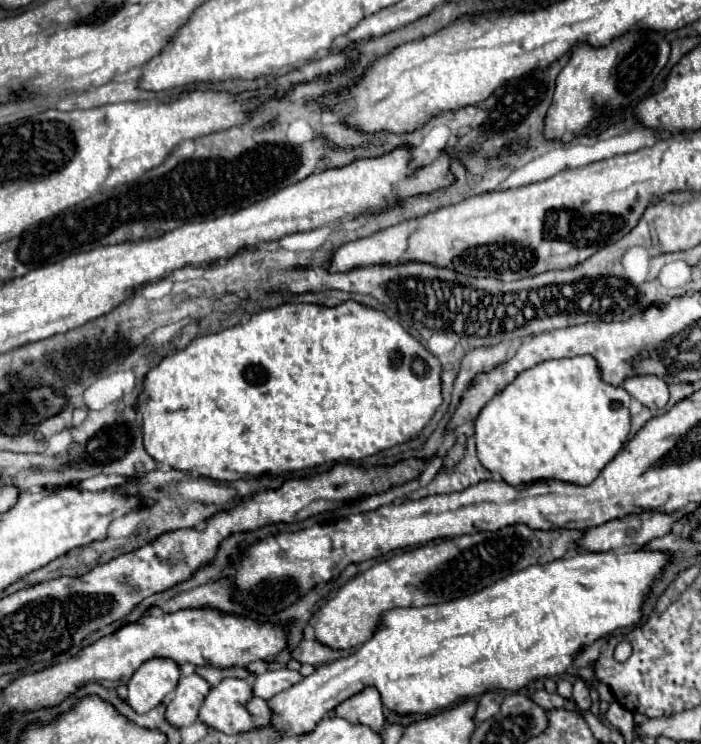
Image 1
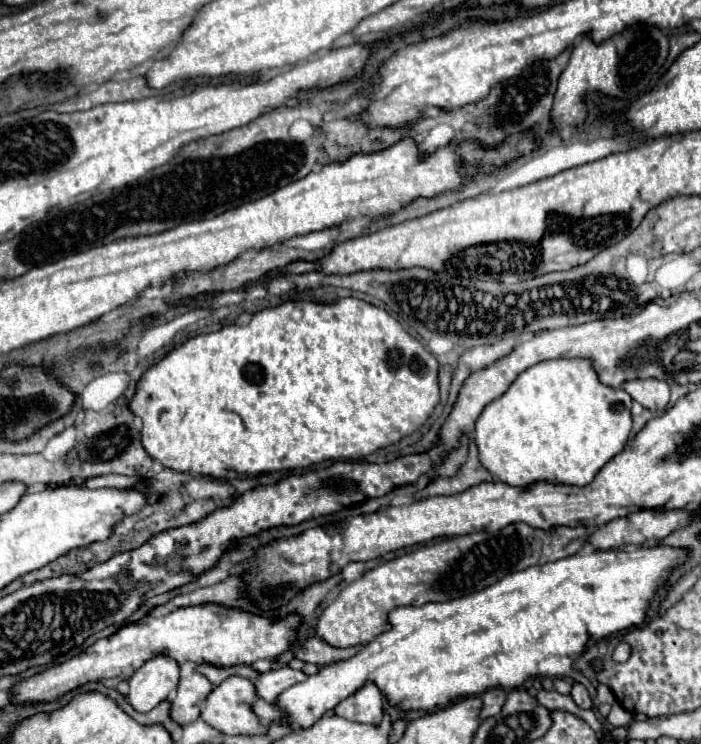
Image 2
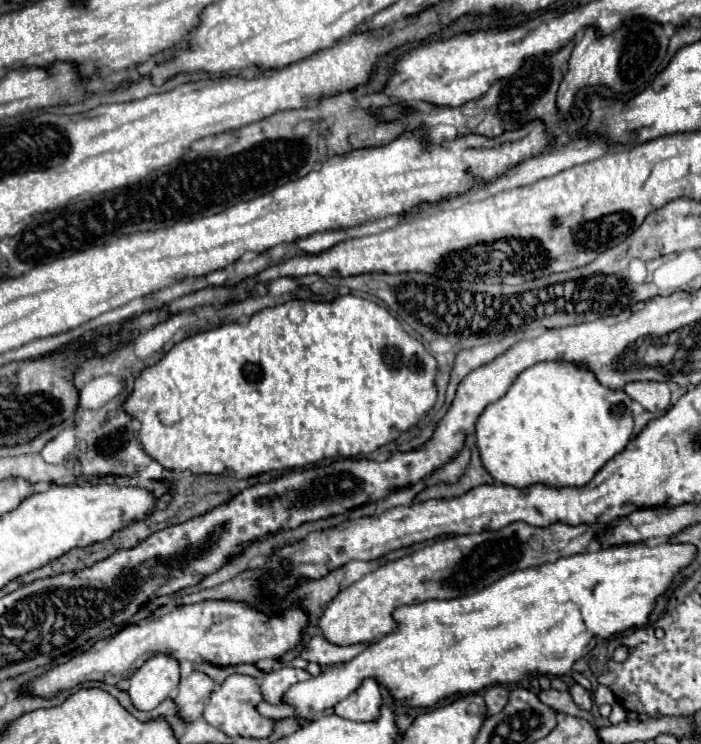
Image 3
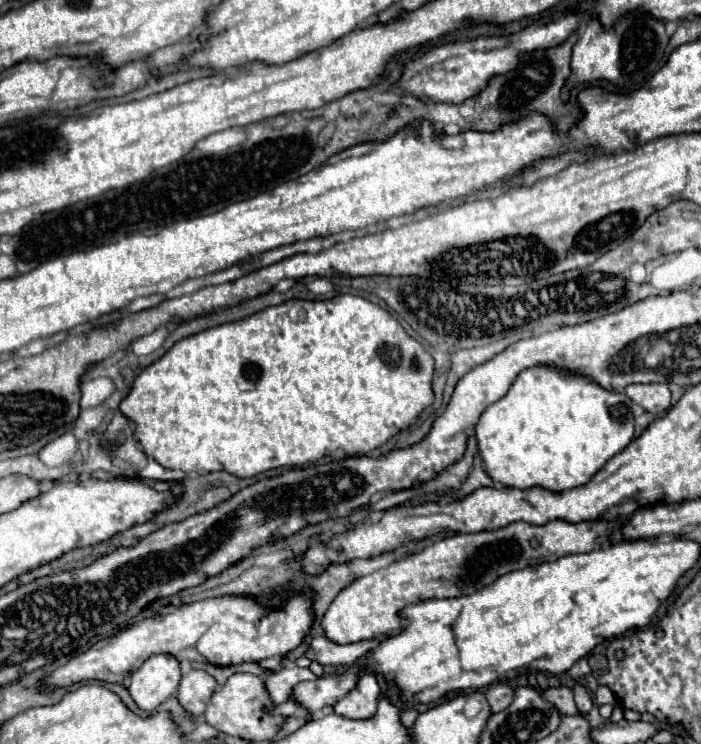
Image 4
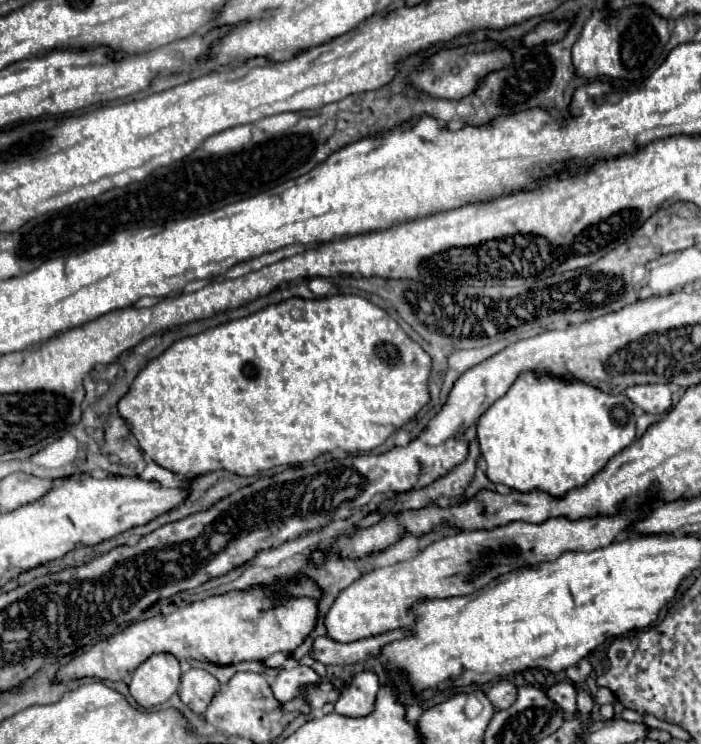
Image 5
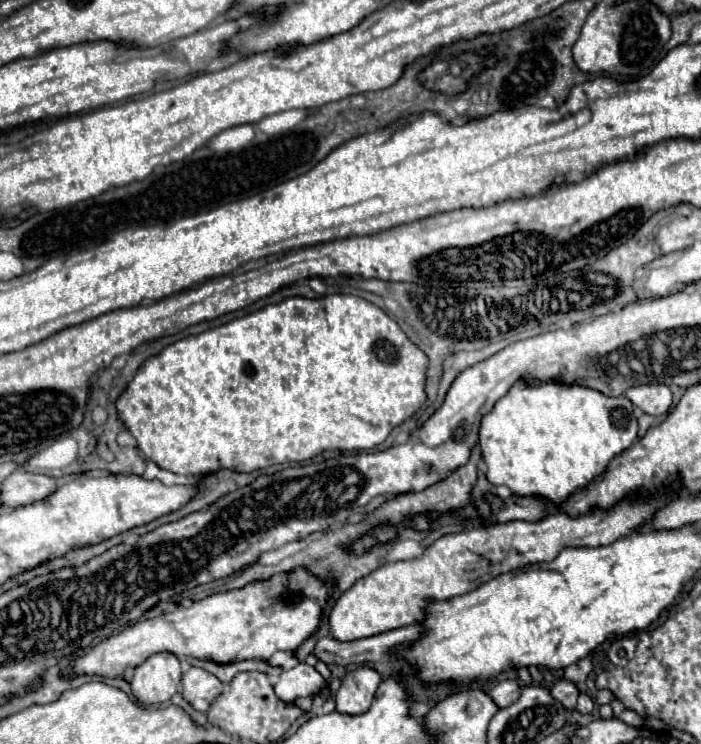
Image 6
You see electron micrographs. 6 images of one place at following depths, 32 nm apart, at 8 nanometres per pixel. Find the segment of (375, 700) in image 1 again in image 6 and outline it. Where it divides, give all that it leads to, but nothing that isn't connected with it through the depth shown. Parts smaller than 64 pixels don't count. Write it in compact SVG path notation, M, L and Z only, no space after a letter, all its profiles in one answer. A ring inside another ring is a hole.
M362 666L348 674L336 692L336 712L350 716L368 712L378 684L380 684L378 672L368 666Z

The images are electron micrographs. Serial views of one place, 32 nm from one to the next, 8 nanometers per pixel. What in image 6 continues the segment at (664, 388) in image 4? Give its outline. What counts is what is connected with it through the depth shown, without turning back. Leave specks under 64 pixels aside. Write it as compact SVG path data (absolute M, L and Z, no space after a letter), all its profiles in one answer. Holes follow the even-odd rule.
M666 384L632 386L626 390L626 396L632 400L634 406L652 416L664 416L672 406L672 392Z

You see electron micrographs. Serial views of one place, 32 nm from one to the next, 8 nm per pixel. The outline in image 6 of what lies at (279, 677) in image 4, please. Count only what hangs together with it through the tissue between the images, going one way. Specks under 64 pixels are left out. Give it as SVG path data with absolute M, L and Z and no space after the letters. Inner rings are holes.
M300 662L298 666L284 670L274 684L274 692L280 700L292 702L298 696L312 696L326 686L324 678L308 664Z

